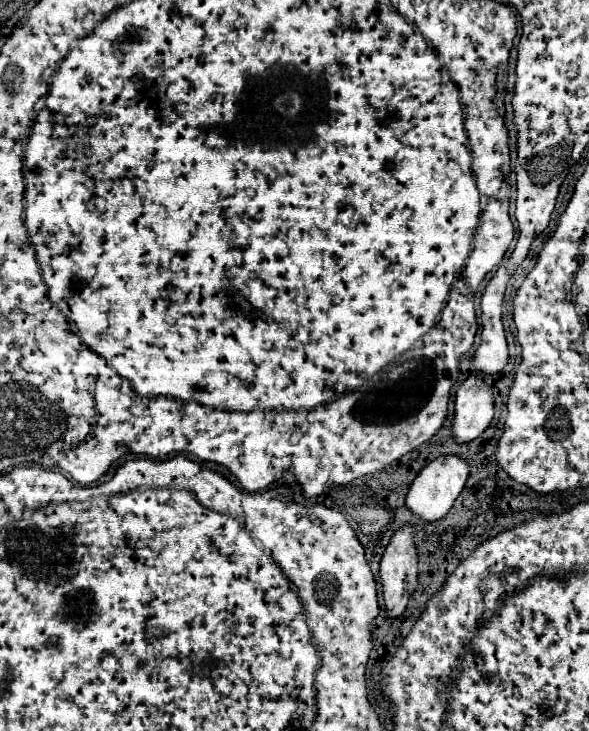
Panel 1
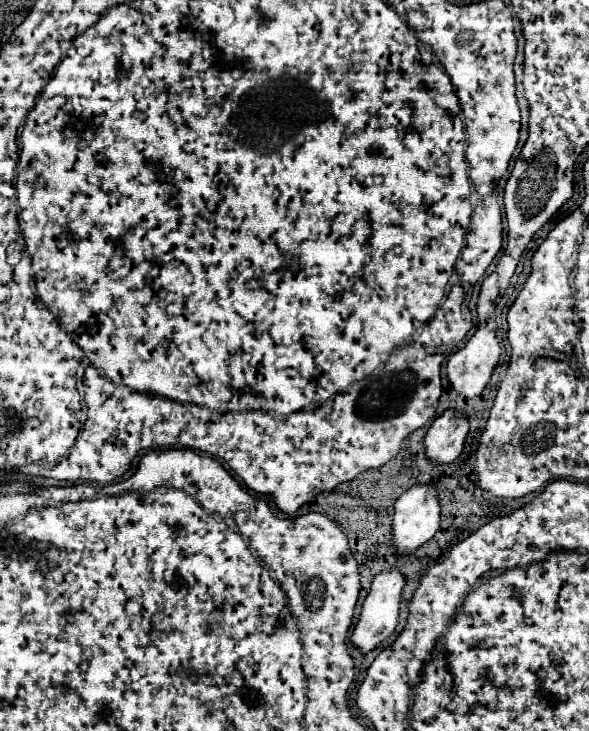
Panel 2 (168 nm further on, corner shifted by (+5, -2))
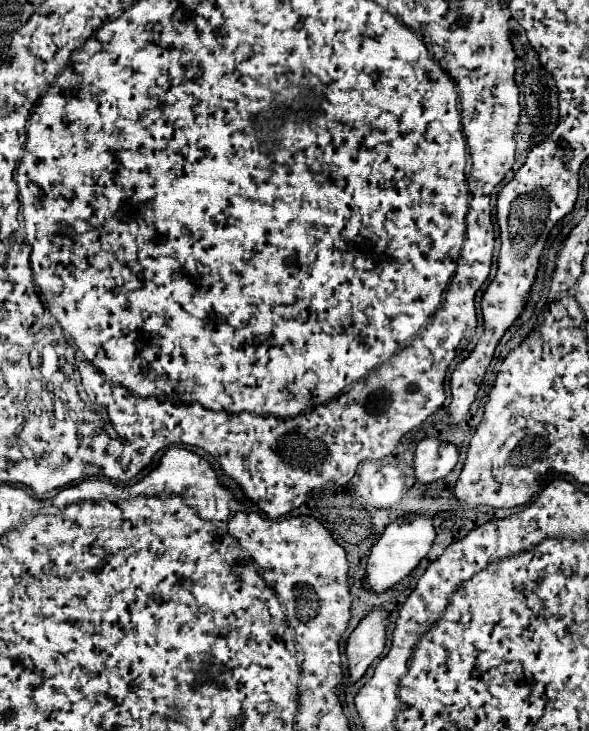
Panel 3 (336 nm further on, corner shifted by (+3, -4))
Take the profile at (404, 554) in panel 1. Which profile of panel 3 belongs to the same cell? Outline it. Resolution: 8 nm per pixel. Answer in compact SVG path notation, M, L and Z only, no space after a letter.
M373 609L349 635L345 655L349 679L347 685L359 681L367 667L383 653L385 649L385 611Z

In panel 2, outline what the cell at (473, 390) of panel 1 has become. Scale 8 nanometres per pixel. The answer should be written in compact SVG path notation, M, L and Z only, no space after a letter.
M457 409L439 415L425 435L427 457L435 463L453 463L461 453L469 433L469 419Z

